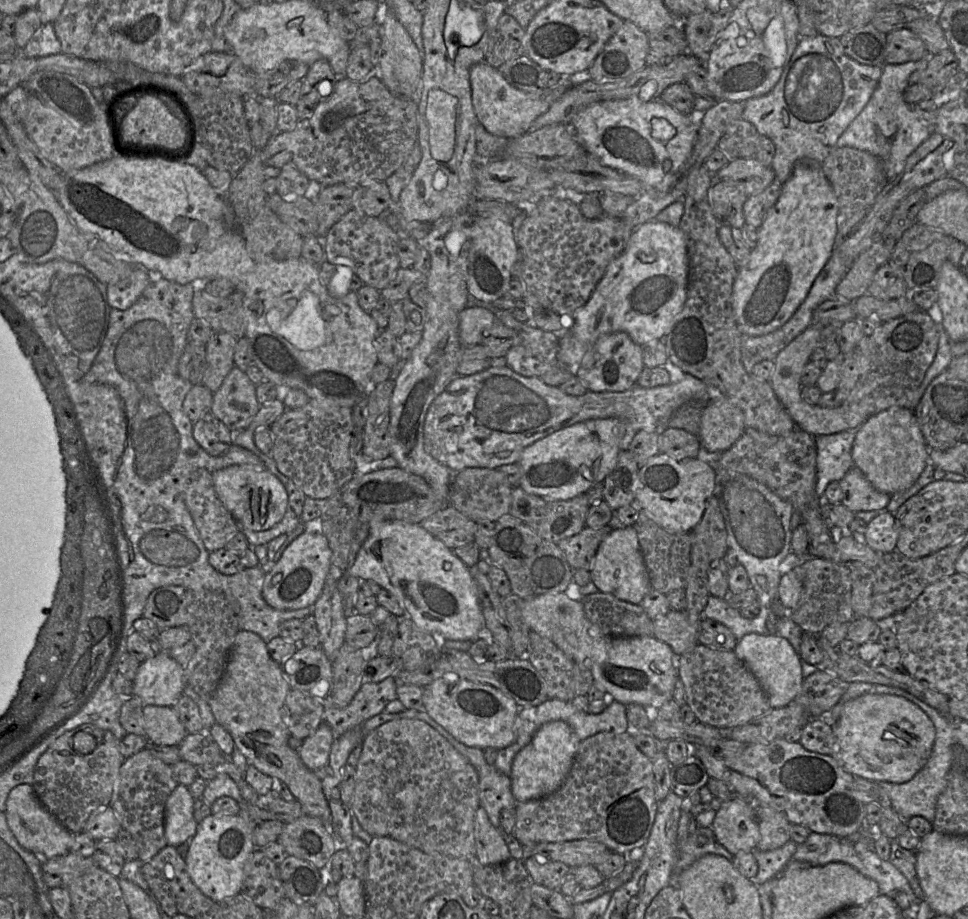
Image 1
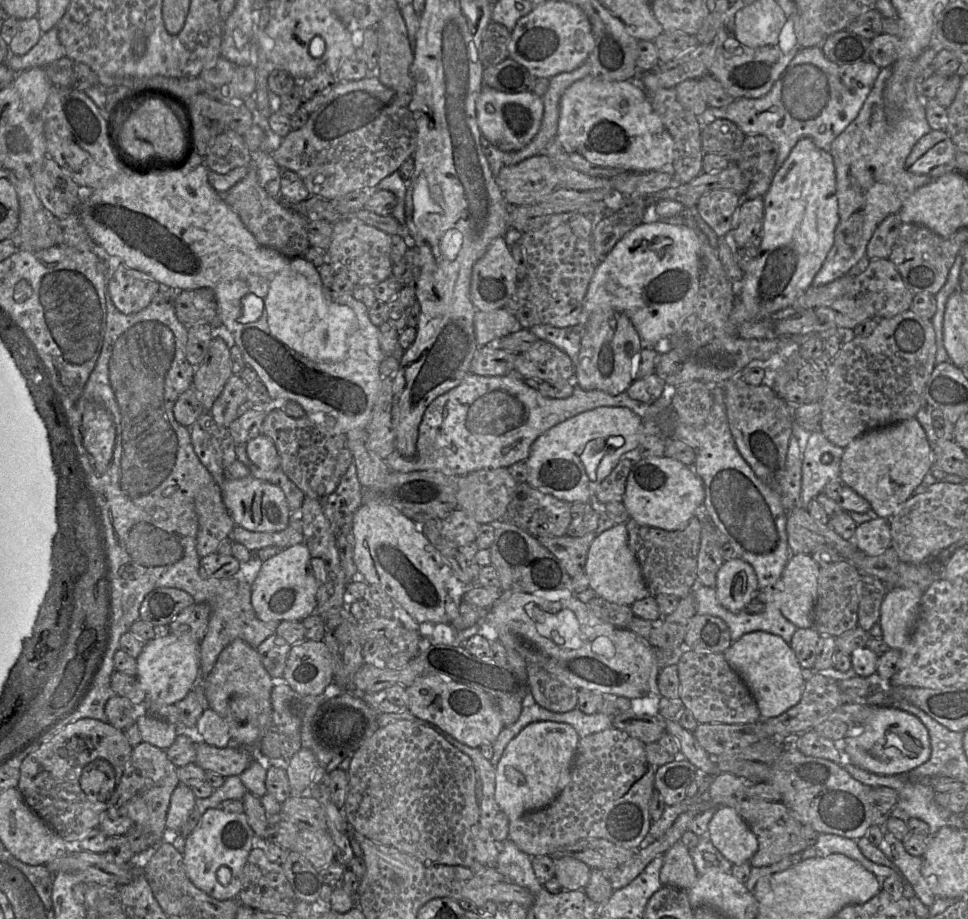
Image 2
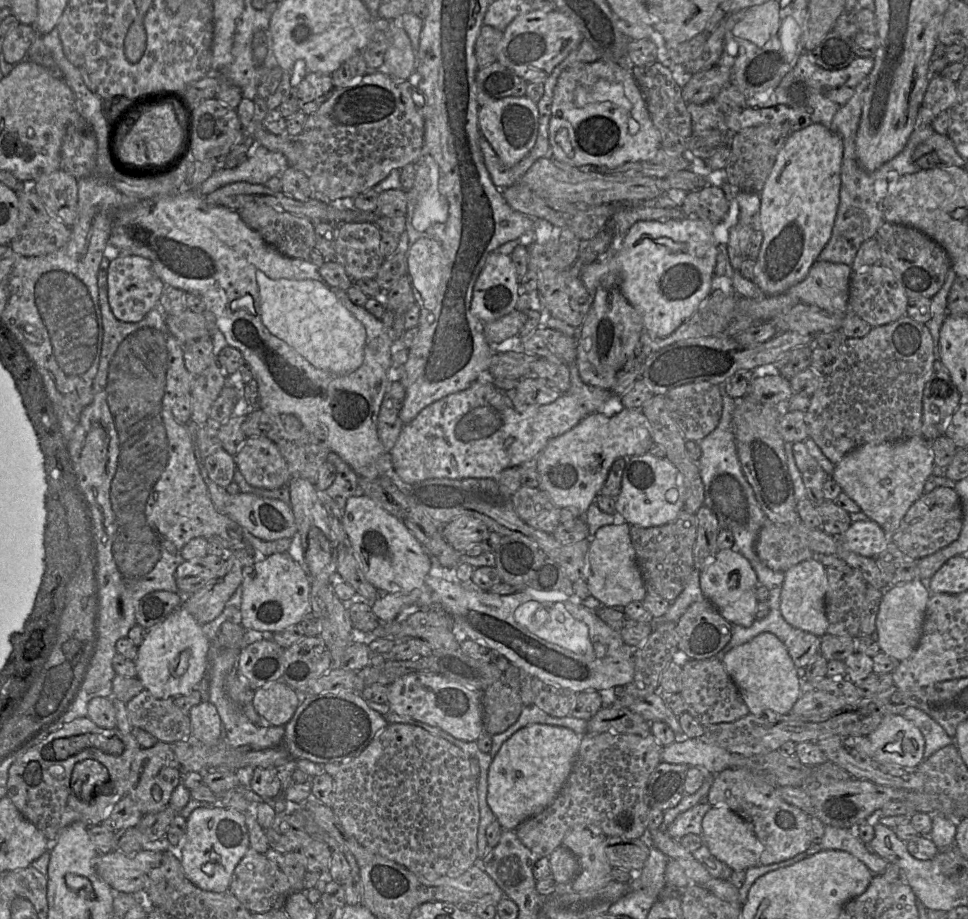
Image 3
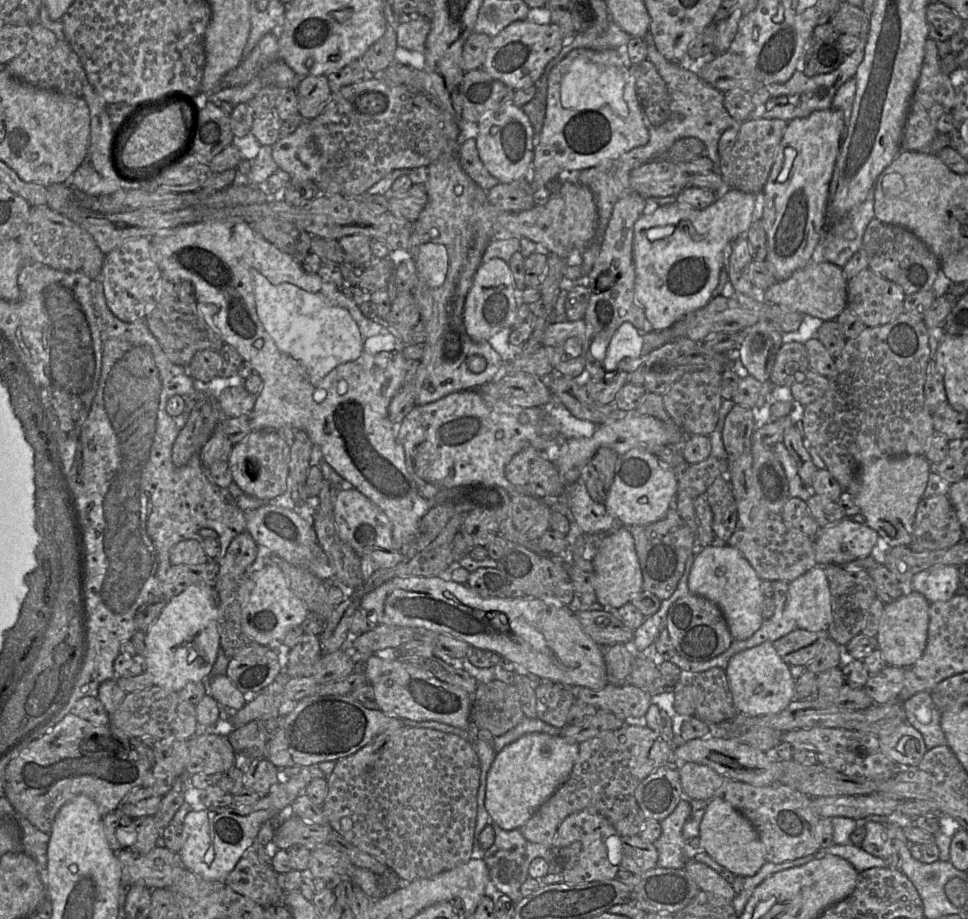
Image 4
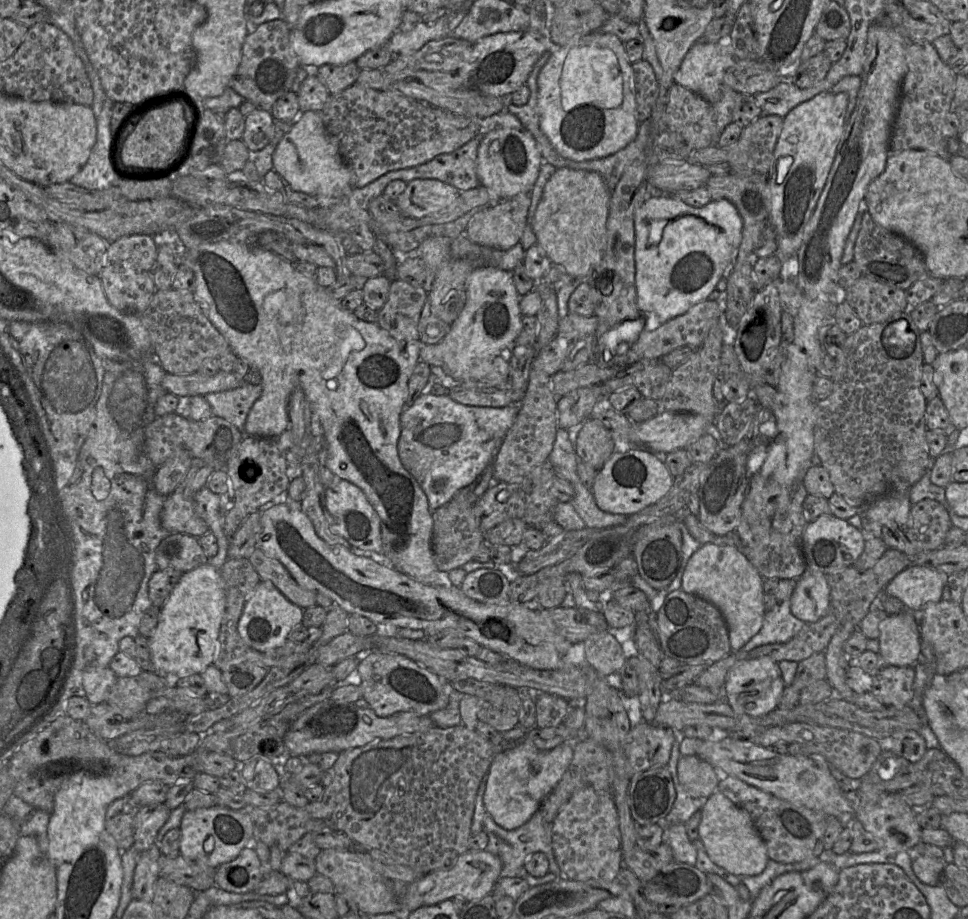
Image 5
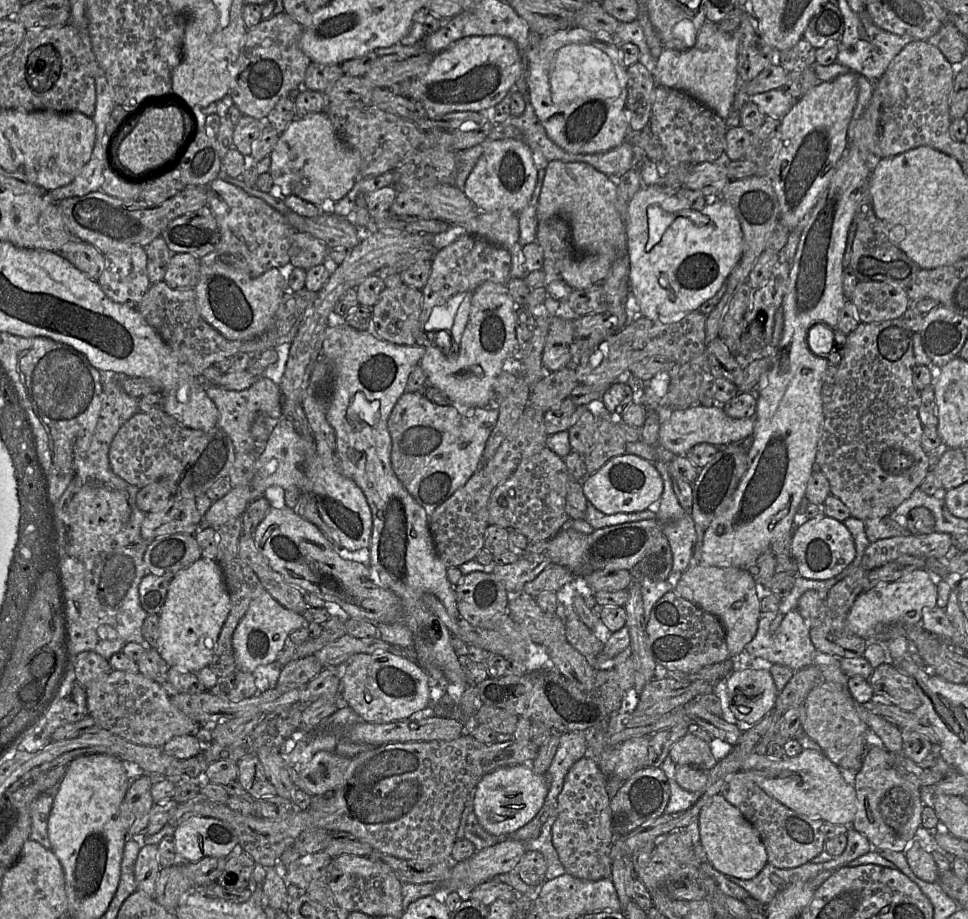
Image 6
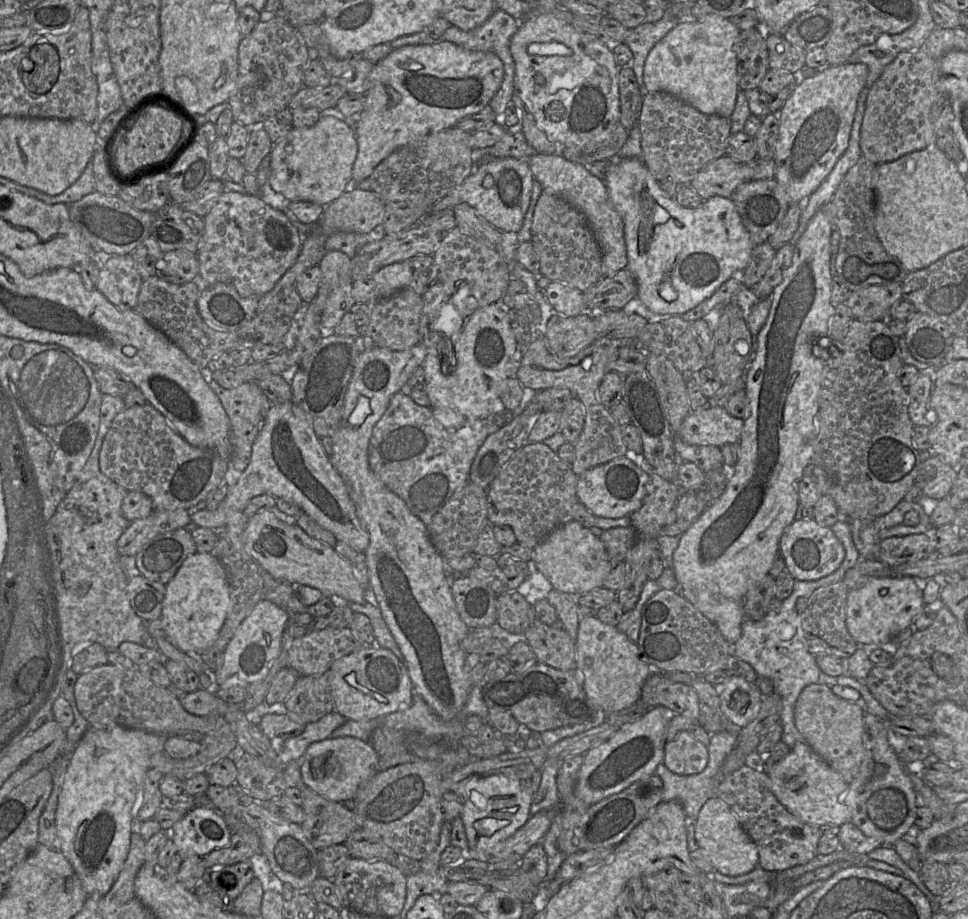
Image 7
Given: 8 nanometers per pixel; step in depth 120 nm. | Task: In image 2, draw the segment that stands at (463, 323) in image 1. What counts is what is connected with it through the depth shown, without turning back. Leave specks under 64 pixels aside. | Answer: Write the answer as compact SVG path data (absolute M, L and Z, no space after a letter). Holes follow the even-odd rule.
M505 308L489 312L477 310L474 316L474 331L479 347L486 346L494 339L501 339L522 329L514 313Z

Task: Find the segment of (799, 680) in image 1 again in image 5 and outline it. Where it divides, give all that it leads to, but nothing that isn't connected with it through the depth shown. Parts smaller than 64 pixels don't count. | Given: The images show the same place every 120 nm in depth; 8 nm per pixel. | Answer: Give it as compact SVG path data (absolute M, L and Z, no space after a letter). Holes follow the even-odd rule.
M763 656L739 661L730 669L723 686L723 699L736 713L757 718L778 708L785 687L778 662Z

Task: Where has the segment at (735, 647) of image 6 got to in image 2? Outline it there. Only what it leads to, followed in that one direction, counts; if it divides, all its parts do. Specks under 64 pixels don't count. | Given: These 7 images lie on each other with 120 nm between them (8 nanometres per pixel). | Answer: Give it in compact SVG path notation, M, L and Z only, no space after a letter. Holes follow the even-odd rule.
M739 557L724 561L716 575L715 591L719 602L738 613L757 596L758 579L753 567Z

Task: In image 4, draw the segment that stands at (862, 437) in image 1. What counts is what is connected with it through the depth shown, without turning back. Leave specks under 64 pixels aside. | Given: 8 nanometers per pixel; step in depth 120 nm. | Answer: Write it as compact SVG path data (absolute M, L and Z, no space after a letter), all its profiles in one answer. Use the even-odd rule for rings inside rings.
M925 455L880 457L863 464L845 491L854 498L866 525L879 534L887 547L909 546L916 510L923 499L930 472L930 462Z

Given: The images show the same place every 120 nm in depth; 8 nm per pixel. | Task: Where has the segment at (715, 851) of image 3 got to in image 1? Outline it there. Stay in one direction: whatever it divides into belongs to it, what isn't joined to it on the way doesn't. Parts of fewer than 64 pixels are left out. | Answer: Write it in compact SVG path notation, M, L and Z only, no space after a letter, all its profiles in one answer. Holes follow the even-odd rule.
M734 797L716 812L712 829L718 842L730 853L752 852L760 840L759 825L748 799Z

